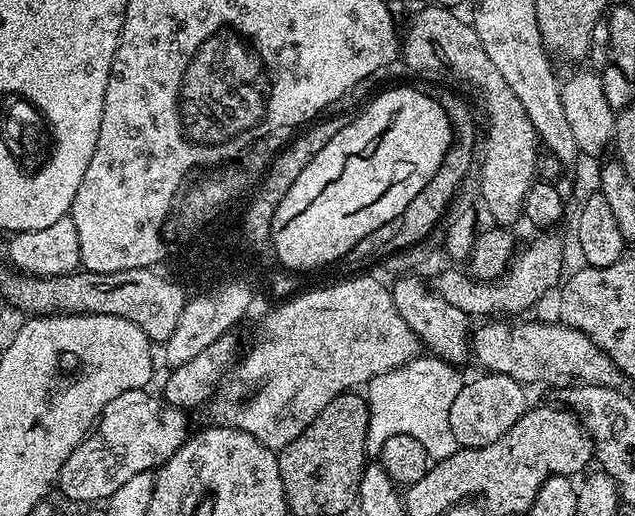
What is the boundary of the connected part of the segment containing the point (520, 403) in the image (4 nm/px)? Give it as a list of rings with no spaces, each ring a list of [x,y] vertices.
[[[479,373],[479,378],[467,381],[460,388],[460,396],[452,403],[452,412],[448,412],[448,424],[452,424],[452,436],[456,436],[459,447],[480,448],[500,440],[520,416],[528,409],[526,402],[527,387],[507,374]]]

